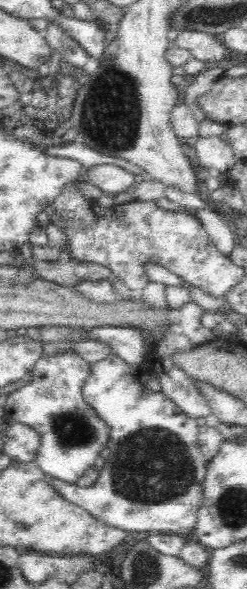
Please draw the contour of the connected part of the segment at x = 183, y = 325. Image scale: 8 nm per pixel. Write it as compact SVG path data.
M194 300L184 302L184 304L175 311L175 316L178 319L177 329L181 331L188 340L194 342L196 346L204 345L205 342L210 342L215 339L213 331L202 324L201 317L205 312L205 308L202 308L202 306Z

